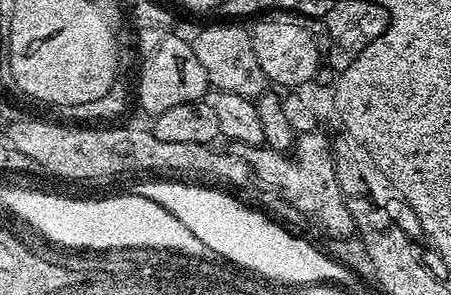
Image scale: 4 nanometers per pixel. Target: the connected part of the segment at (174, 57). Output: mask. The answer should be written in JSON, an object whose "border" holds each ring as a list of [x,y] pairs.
{"border":[[[177,36],[163,40],[160,48],[145,59],[142,71],[138,74],[138,102],[147,116],[160,112],[168,112],[168,108],[176,108],[180,104],[192,104],[203,101],[207,97],[206,90],[211,89],[208,72],[196,60],[196,52],[189,41]]]}

